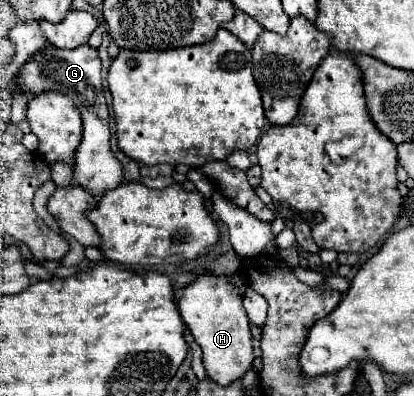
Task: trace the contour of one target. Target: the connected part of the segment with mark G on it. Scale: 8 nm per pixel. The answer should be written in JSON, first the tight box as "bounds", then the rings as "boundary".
{"bounds":[23,45,125,193],"boundary":[[[47,45],[47,49],[39,53],[39,57],[35,57],[35,61],[27,65],[27,69],[23,69],[23,85],[31,89],[31,95],[55,89],[67,97],[73,97],[81,115],[85,117],[85,139],[81,139],[73,159],[73,179],[79,187],[87,191],[105,193],[125,181],[123,165],[111,151],[109,109],[105,103],[103,83],[101,83],[101,59],[95,49],[83,45],[79,49],[67,51],[67,49],[53,49],[53,45]]]}

